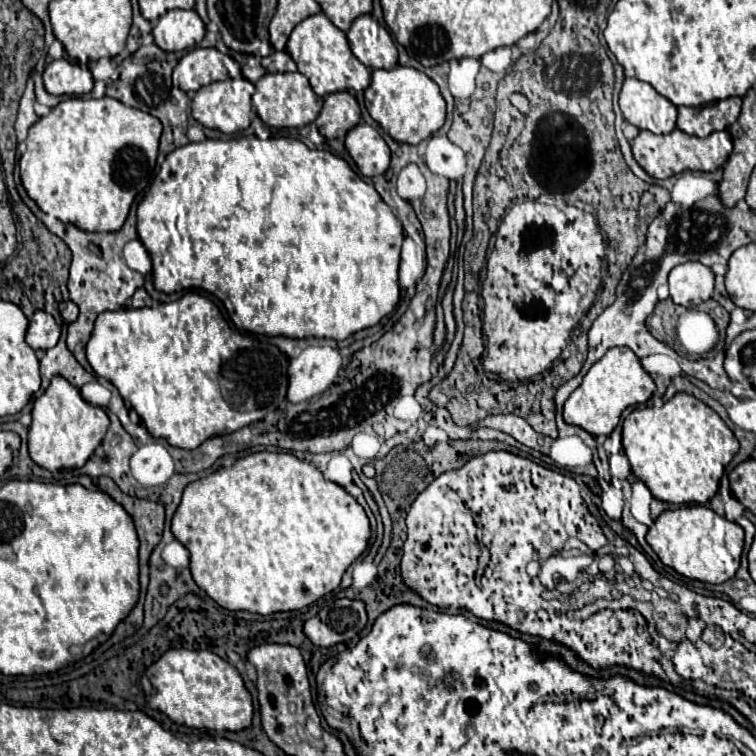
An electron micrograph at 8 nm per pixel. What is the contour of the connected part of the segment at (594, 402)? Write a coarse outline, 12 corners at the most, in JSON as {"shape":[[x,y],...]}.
{"shape":[[610,348],[564,404],[564,422],[610,436],[656,386]]}

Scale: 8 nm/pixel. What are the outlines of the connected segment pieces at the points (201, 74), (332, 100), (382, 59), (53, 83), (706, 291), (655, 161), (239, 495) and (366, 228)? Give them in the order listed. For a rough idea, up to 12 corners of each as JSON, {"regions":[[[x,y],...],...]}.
{"regions":[[[194,48],[174,68],[184,92],[238,76],[240,65],[216,48]],[[350,92],[326,96],[316,126],[326,140],[360,122]],[[370,14],[358,16],[348,42],[368,68],[390,70],[398,50]],[[66,58],[44,70],[56,96],[82,96],[94,86],[90,70]],[[700,262],[670,272],[674,304],[692,308],[712,296],[714,274]],[[642,130],[636,162],[652,178],[714,172],[728,160],[727,130],[706,138]],[[290,452],[184,488],[172,534],[218,606],[340,586],[364,508]],[[289,137],[172,150],[138,204],[166,294],[334,338],[400,301],[402,224]]]}

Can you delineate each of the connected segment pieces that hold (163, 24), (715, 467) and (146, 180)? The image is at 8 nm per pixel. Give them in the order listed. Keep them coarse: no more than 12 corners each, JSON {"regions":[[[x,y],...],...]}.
{"regions":[[[168,10],[152,30],[166,52],[190,50],[204,38],[194,10]],[[678,392],[622,424],[654,498],[706,504],[740,444]],[[66,98],[28,132],[42,212],[120,230],[162,124]]]}

